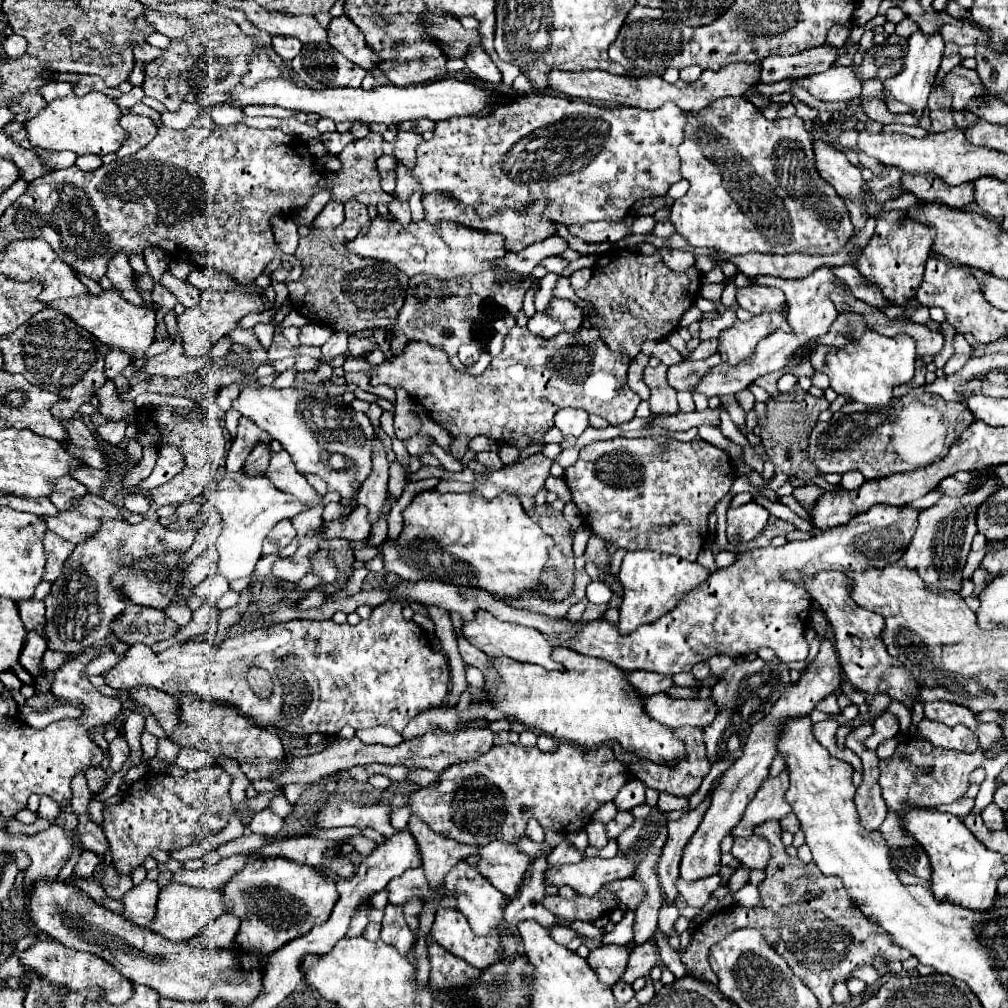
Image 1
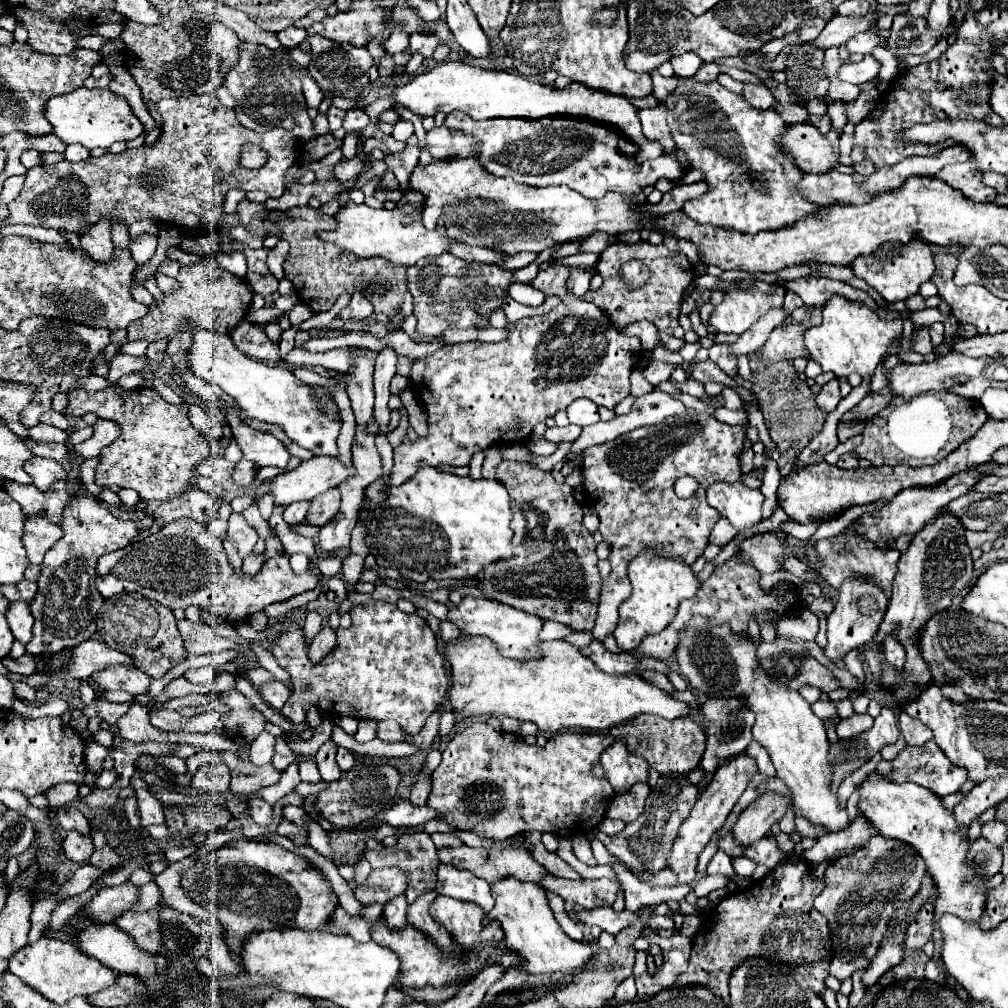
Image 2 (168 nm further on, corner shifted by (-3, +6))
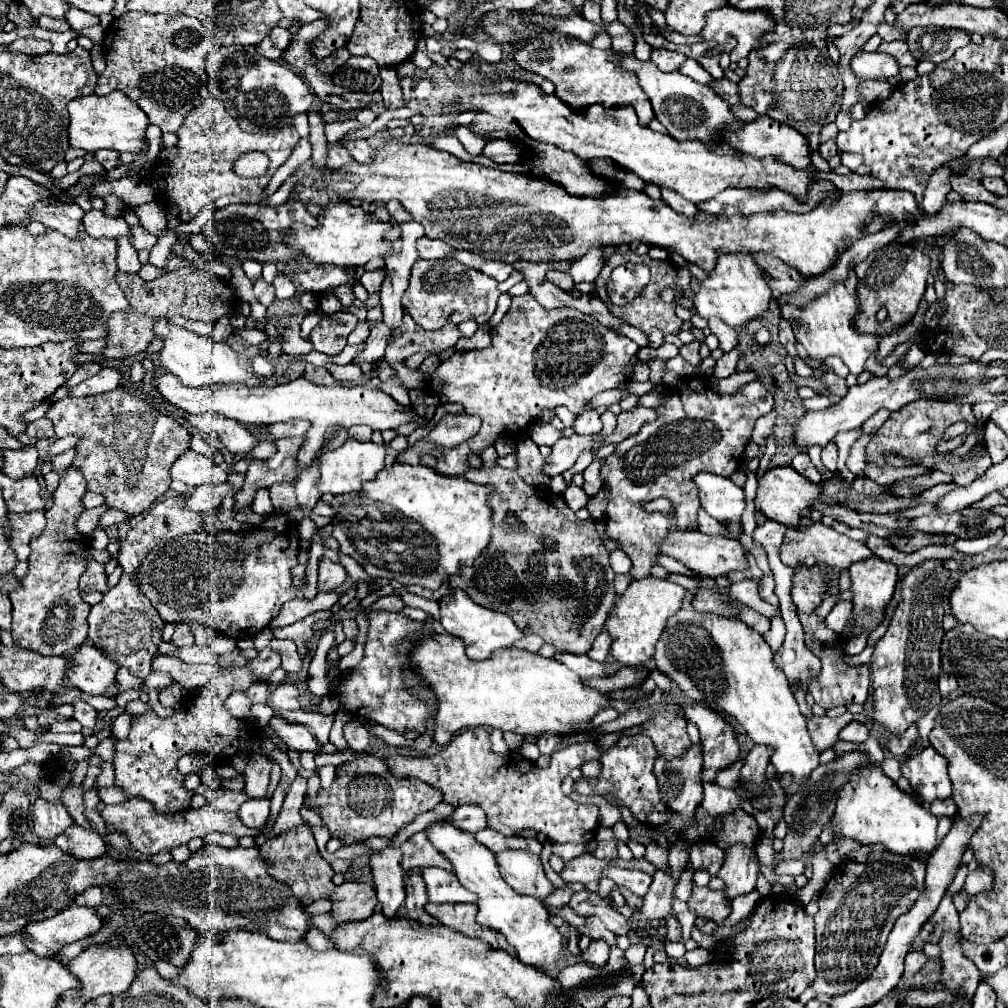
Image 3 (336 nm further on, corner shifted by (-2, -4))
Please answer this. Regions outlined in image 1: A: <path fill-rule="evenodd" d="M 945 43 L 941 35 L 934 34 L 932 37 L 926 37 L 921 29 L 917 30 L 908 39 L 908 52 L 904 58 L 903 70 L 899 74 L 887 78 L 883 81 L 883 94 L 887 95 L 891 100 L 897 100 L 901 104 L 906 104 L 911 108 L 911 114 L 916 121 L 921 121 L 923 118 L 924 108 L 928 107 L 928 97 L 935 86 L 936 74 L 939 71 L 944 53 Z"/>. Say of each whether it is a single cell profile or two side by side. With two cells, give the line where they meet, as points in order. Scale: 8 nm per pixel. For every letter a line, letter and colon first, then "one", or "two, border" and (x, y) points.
A: one

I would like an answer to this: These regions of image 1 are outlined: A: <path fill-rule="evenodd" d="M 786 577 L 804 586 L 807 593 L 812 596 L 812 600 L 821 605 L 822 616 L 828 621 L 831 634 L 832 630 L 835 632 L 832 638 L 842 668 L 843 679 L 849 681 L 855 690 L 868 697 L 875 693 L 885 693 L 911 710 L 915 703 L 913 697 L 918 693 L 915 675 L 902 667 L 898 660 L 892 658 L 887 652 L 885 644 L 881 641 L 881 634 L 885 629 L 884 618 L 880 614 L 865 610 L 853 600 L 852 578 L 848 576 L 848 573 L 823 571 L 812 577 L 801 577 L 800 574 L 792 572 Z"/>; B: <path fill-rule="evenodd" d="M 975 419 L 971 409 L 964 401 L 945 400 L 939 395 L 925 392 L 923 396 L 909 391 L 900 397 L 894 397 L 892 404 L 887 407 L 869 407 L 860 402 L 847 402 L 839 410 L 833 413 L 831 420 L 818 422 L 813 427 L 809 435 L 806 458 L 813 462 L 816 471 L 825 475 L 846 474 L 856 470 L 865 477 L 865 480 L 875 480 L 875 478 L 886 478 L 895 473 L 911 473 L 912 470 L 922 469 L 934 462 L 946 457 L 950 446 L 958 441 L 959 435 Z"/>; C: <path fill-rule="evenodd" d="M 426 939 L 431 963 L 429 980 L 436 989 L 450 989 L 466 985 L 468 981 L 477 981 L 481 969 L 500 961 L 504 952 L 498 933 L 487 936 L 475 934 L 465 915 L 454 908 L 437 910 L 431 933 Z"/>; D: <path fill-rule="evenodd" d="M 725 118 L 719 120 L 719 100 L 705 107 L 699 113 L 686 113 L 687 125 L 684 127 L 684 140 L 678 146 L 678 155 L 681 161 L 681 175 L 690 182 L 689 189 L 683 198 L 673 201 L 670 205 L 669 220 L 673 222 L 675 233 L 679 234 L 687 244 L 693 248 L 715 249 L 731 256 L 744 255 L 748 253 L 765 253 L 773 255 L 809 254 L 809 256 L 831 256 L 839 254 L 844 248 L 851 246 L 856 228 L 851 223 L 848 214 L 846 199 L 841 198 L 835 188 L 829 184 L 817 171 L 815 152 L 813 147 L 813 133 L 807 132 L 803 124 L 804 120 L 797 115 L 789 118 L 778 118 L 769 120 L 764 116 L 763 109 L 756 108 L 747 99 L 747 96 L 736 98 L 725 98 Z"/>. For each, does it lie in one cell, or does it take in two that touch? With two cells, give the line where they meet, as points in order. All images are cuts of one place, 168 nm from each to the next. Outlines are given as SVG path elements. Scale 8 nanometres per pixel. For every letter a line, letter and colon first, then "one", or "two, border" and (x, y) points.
A: one
B: one
C: two, border (430, 934), (439, 945), (450, 953), (480, 969)
D: one

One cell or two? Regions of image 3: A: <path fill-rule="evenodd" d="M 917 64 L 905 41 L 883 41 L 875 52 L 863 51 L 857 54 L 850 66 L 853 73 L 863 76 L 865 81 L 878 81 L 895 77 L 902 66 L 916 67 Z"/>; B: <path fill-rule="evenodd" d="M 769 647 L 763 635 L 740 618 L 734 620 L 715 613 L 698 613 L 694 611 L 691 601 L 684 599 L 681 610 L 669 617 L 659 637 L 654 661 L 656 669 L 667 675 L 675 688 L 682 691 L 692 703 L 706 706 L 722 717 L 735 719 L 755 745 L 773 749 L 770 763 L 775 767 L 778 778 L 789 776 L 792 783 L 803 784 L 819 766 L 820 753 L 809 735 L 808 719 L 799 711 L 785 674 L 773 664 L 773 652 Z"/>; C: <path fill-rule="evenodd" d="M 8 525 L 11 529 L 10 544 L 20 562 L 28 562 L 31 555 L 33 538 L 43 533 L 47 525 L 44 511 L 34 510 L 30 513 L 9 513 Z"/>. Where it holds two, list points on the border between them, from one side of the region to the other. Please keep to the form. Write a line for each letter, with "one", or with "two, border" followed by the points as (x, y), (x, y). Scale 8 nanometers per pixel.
A: two, border (876, 51), (887, 53), (900, 66)
B: one
C: one

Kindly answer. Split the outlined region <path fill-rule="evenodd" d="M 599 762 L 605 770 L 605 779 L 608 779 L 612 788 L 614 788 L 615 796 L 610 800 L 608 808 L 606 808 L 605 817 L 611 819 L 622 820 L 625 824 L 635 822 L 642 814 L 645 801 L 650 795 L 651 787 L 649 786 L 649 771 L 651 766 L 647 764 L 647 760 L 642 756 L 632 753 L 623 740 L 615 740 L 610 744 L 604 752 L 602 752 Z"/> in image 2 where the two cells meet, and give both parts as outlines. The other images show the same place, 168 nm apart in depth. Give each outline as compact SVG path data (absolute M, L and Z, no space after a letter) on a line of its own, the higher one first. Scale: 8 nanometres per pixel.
M615 740L604 752L599 762L605 770L615 795L628 793L637 782L649 783L651 766L642 756L632 753L623 740Z
M637 782L628 793L617 794L610 800L605 817L622 820L627 825L635 822L642 814L650 792L649 783Z

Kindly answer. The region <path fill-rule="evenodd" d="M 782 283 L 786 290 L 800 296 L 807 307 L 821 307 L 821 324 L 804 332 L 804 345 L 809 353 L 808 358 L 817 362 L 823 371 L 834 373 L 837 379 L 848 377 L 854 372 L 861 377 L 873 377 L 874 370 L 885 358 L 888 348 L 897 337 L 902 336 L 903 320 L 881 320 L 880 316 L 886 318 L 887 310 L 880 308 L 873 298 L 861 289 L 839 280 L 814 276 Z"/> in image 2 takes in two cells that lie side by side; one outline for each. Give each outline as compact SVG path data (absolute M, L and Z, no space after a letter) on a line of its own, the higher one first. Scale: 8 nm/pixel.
M808 276L808 278L798 278L792 281L783 281L783 286L786 290L795 292L802 302L809 307L823 307L825 302L829 300L831 296L840 295L847 299L858 300L859 303L863 303L871 308L875 308L877 314L886 318L886 311L880 308L880 306L873 300L867 292L853 288L845 282L839 282L839 280L832 280L831 278L815 278L814 276Z
M840 295L831 296L821 309L821 324L804 332L808 358L817 362L823 371L834 373L837 379L854 372L861 377L873 377L888 348L897 337L902 336L903 320L881 320L875 308Z

